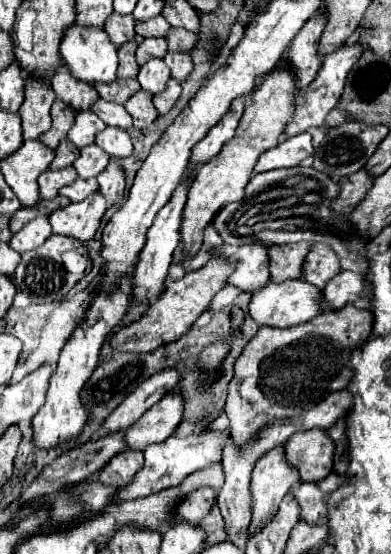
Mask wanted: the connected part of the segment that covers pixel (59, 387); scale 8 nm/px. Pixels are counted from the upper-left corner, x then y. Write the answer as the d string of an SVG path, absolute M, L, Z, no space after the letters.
M122 290L116 292L116 296L108 296L108 300L96 300L96 304L92 304L92 308L88 310L88 320L84 322L84 328L76 328L68 338L68 342L64 344L58 360L58 370L50 378L46 402L32 420L32 442L38 450L52 450L62 442L80 436L82 428L88 422L88 408L82 402L80 392L98 366L100 350L106 336L112 336L112 332L120 326L128 304L130 304L128 294Z

